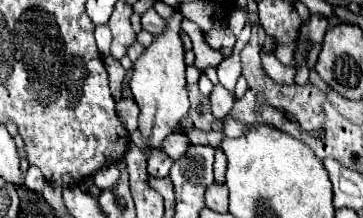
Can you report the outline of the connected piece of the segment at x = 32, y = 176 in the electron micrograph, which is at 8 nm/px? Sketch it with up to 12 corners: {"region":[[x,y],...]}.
{"region":[[30,166],[26,172],[26,186],[40,192],[46,184],[38,168]]}

